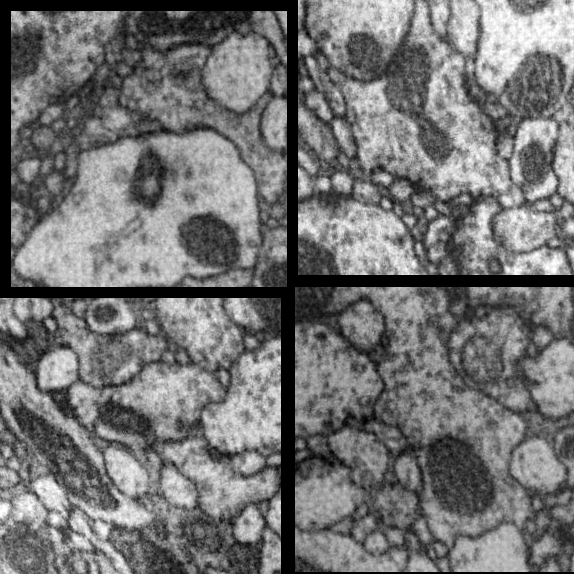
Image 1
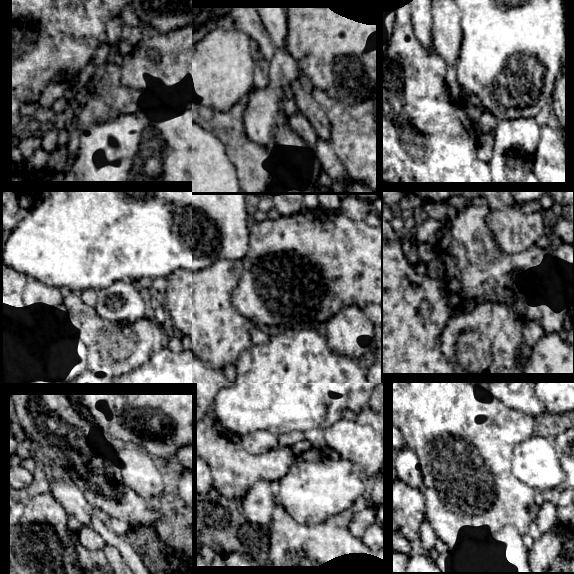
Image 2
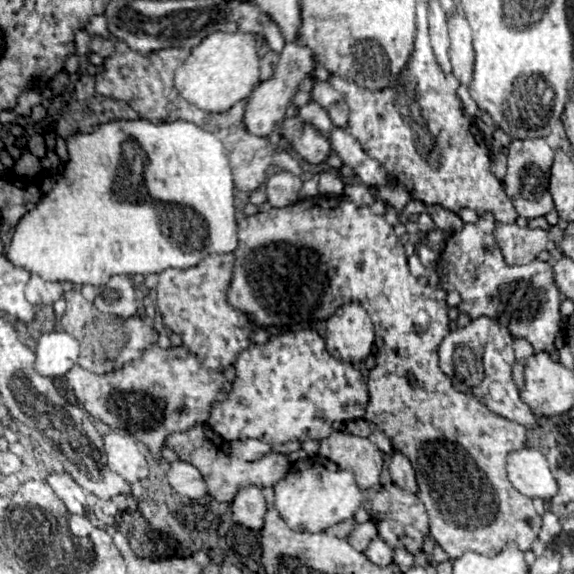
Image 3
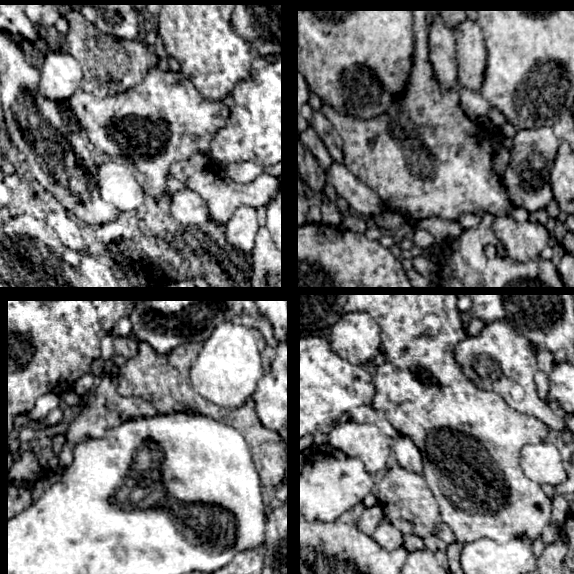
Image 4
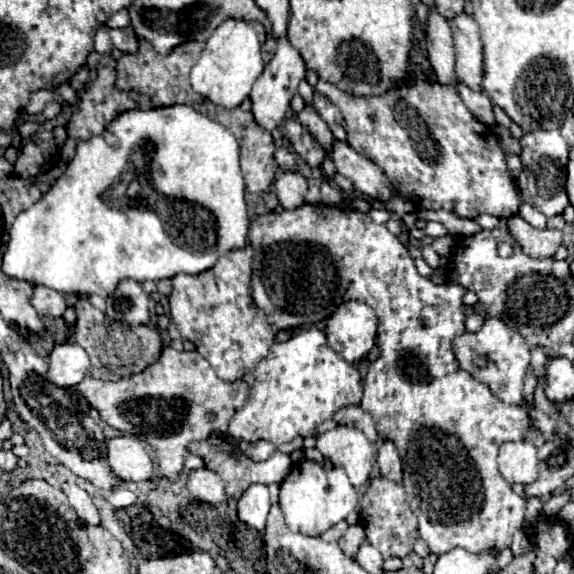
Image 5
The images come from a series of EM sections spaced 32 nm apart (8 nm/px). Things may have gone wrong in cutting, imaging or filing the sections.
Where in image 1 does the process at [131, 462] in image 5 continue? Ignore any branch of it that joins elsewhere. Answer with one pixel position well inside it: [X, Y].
[128, 474]

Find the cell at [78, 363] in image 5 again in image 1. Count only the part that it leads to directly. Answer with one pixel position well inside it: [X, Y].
[57, 371]

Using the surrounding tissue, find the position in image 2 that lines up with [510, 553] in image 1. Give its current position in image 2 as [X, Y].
[512, 554]

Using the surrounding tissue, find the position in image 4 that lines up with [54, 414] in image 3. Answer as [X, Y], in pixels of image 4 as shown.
[54, 142]

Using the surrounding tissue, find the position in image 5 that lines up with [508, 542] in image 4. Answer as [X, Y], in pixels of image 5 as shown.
[479, 549]

